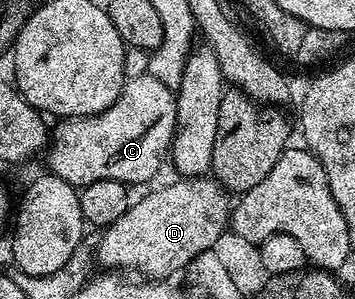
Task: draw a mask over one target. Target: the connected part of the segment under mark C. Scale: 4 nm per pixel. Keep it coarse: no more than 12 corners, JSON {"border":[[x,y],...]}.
{"border":[[144,74],[92,118],[51,130],[48,173],[145,182],[166,161],[177,100]]}

